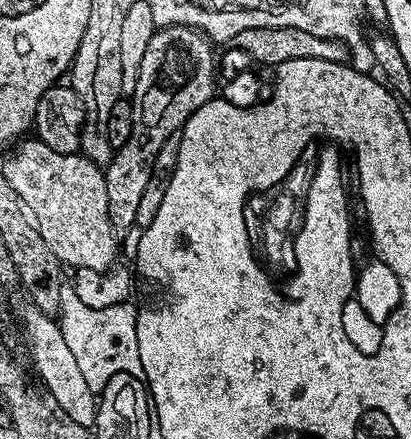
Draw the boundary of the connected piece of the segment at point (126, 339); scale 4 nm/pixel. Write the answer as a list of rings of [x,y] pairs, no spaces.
[[[61,282],[58,311],[60,329],[85,382],[95,393],[103,391],[110,379],[119,374],[143,378],[144,370],[138,354],[137,310],[137,306],[128,301],[94,309],[74,295],[71,282]]]

